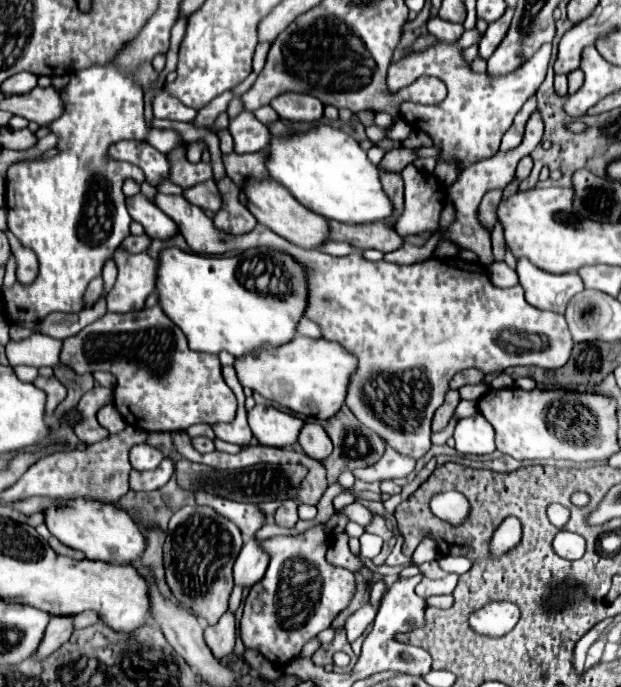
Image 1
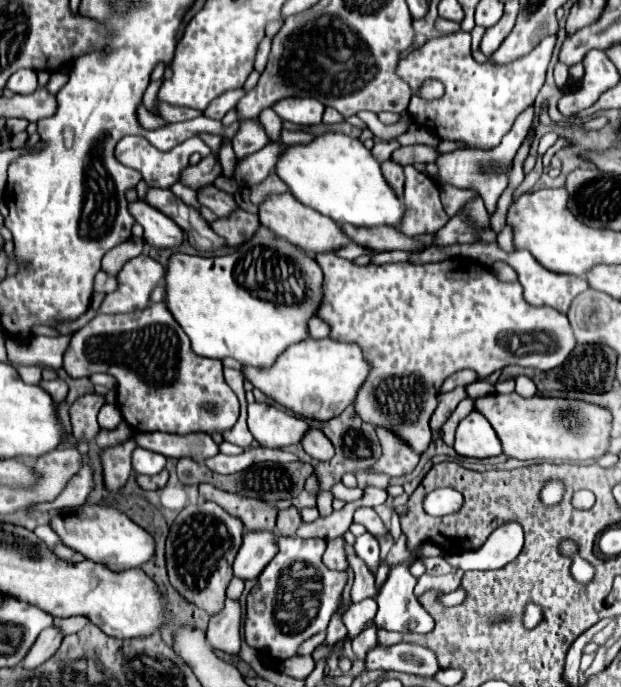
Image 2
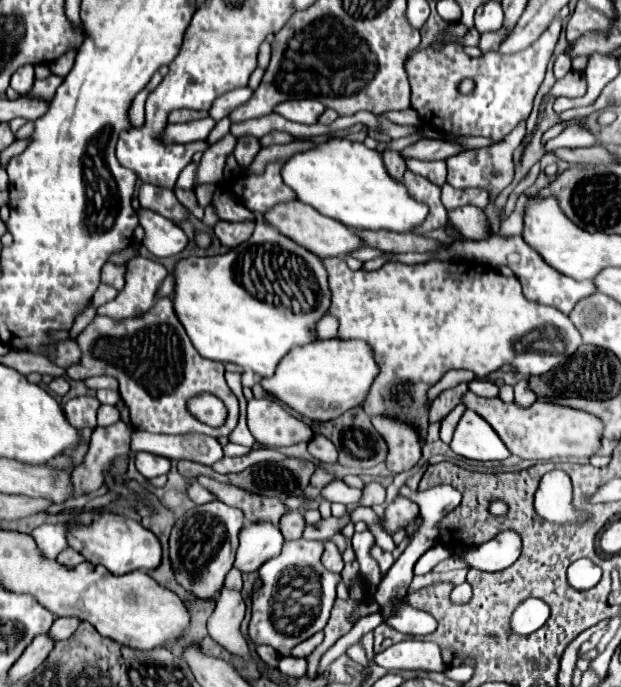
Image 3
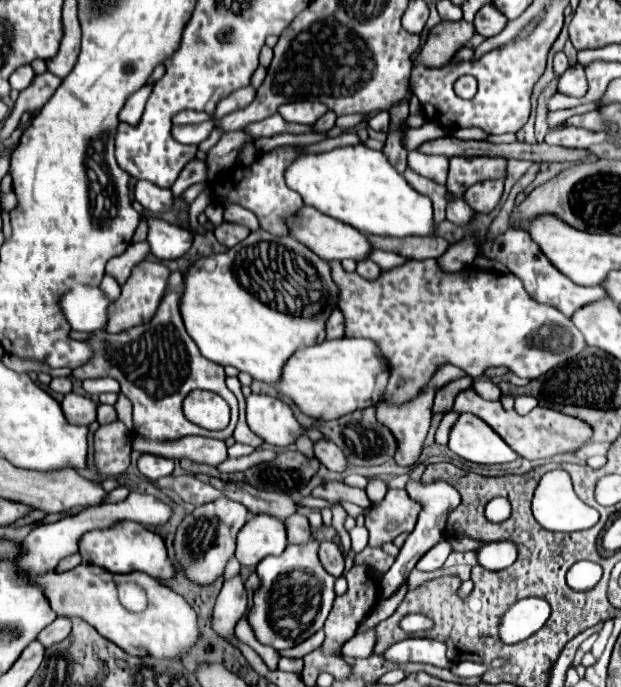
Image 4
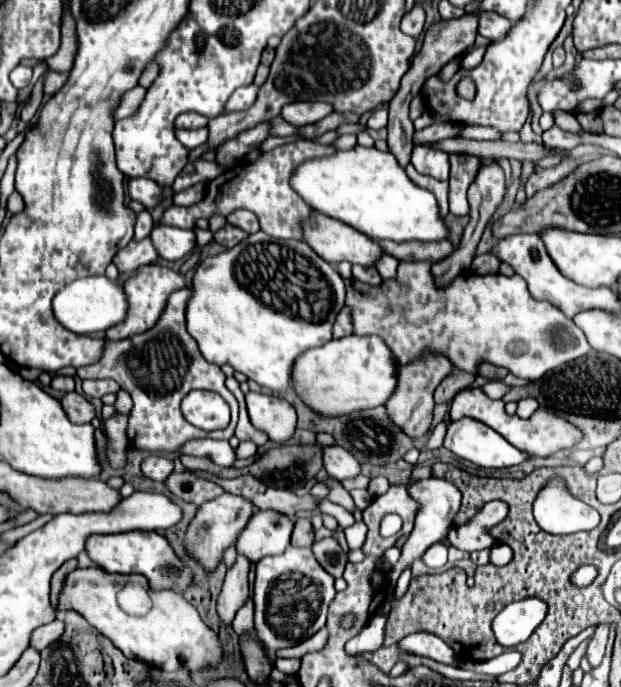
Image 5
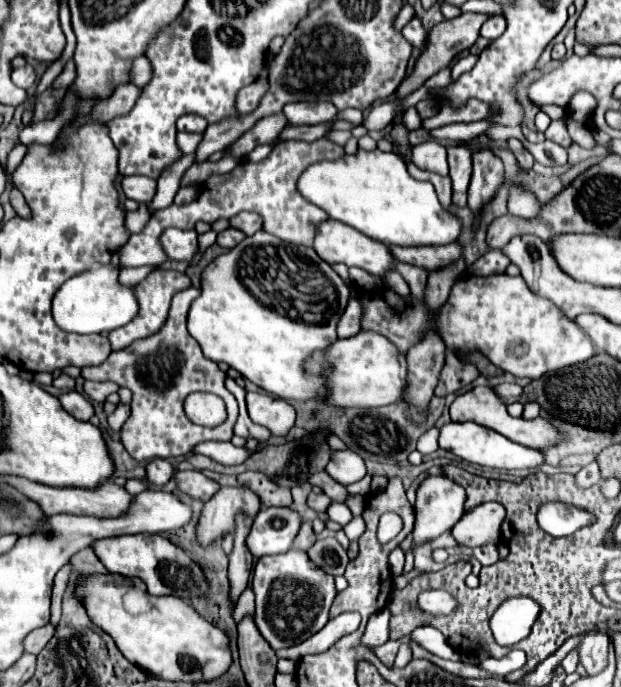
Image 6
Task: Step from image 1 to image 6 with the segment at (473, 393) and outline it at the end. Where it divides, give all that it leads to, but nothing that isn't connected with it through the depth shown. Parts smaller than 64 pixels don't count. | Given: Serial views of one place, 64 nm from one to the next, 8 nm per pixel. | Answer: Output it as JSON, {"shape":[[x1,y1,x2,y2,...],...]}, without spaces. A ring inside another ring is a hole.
{"shape":[[502,382,498,386,492,388,496,396,502,396,502,398,508,398,508,396,520,396,522,388,518,384,508,384,508,382]]}

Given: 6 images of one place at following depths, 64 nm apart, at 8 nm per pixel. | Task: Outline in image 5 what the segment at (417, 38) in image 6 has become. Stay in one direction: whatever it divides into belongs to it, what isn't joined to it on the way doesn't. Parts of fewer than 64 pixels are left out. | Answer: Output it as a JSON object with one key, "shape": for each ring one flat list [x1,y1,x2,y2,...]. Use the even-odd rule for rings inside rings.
{"shape":[[414,4,414,8,410,12,406,12,402,18,402,32,418,38,422,34,424,20,426,20,426,12,424,12,422,4]]}

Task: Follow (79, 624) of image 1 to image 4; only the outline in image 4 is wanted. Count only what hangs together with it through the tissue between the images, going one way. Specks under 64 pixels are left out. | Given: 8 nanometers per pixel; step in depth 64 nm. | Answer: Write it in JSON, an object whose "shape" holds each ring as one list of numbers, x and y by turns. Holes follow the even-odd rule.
{"shape":[[56,618,50,626,44,628,44,632,40,632,38,640,48,648,48,646,68,638,70,630,72,630,72,620,70,618]]}

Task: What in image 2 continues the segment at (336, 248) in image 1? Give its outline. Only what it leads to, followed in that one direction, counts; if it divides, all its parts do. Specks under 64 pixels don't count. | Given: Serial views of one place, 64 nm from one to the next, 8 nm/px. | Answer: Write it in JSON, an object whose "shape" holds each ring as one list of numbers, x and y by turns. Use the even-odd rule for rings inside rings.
{"shape":[[348,242,348,244,344,244,344,246,340,246,340,248,336,250,338,256,348,258,348,260,354,260,354,258,358,258,360,254,366,254,366,252,368,252,368,250,364,250,362,246,358,246,358,244,354,244,354,242]]}

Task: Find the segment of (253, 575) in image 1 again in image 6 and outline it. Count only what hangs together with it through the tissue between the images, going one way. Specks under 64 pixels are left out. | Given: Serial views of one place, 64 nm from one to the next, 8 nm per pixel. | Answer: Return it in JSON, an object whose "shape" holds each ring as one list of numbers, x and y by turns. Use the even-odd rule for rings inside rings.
{"shape":[[262,508,254,516,246,548,254,558,288,552,300,524,302,520,292,508]]}

